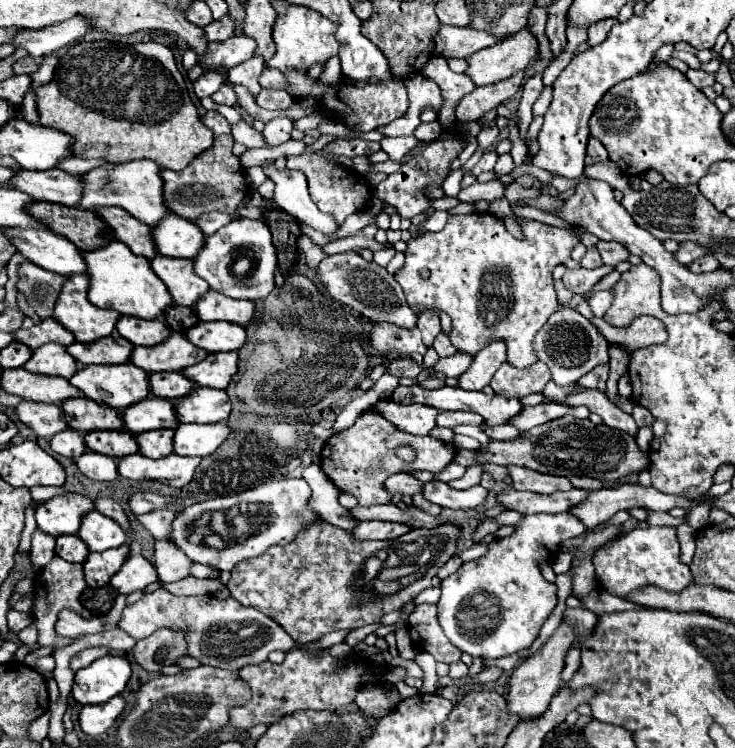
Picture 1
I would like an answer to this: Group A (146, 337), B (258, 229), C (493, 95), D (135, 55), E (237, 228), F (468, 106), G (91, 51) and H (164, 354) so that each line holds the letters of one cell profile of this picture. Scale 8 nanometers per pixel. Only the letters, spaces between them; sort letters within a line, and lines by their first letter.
A
B E
C F
D G
H

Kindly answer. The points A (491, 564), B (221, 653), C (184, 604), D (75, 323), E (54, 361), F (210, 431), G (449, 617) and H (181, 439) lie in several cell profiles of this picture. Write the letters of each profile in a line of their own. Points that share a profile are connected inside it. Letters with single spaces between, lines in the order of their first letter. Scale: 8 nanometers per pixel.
A G
B C
D
E
F H

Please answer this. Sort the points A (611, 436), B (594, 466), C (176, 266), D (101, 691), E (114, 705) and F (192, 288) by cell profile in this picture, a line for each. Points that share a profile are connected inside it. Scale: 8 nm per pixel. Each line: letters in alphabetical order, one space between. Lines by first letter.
A B
C F
D
E

